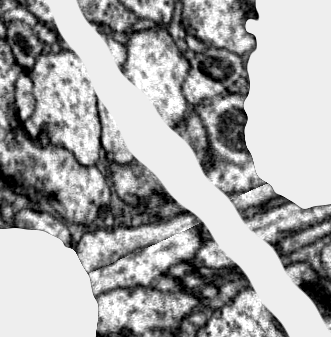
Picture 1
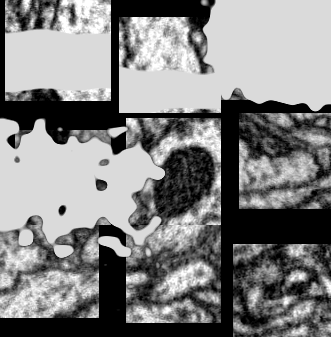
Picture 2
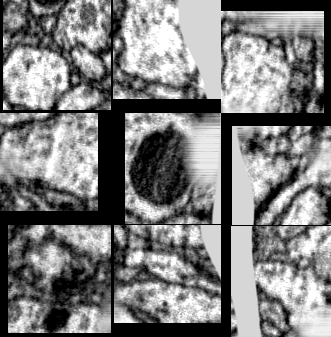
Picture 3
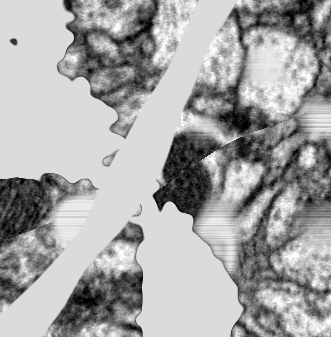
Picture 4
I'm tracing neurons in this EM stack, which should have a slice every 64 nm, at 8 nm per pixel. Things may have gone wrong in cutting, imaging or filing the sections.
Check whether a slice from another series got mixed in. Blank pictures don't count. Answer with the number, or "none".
none

